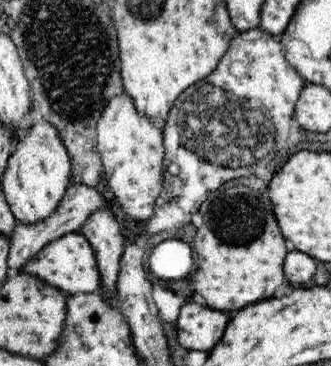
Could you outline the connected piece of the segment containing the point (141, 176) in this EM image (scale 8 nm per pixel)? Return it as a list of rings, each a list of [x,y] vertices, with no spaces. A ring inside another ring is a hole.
[[[120,94],[104,107],[97,122],[97,149],[104,165],[106,184],[114,192],[124,213],[136,220],[152,216],[163,187],[163,130],[136,110],[132,97]]]

